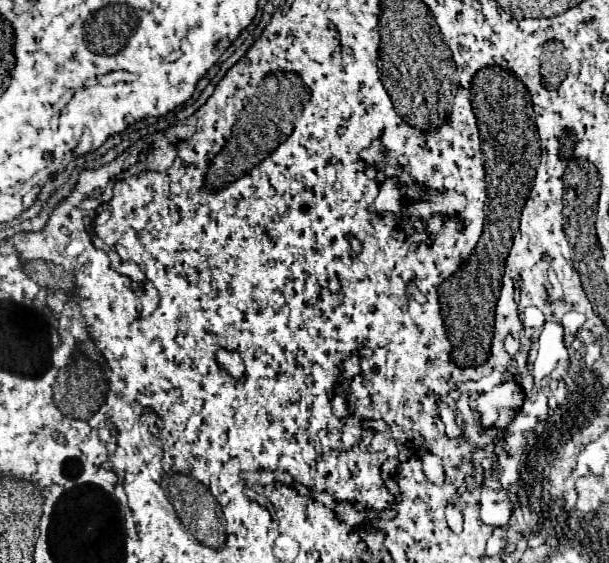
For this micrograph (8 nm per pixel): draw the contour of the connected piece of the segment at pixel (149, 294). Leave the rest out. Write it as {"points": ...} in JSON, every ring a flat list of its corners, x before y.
{"points":[[145,279,143,283,144,298,142,299,142,310,140,314,142,314,142,316,149,316,158,306,159,294,151,282]]}

